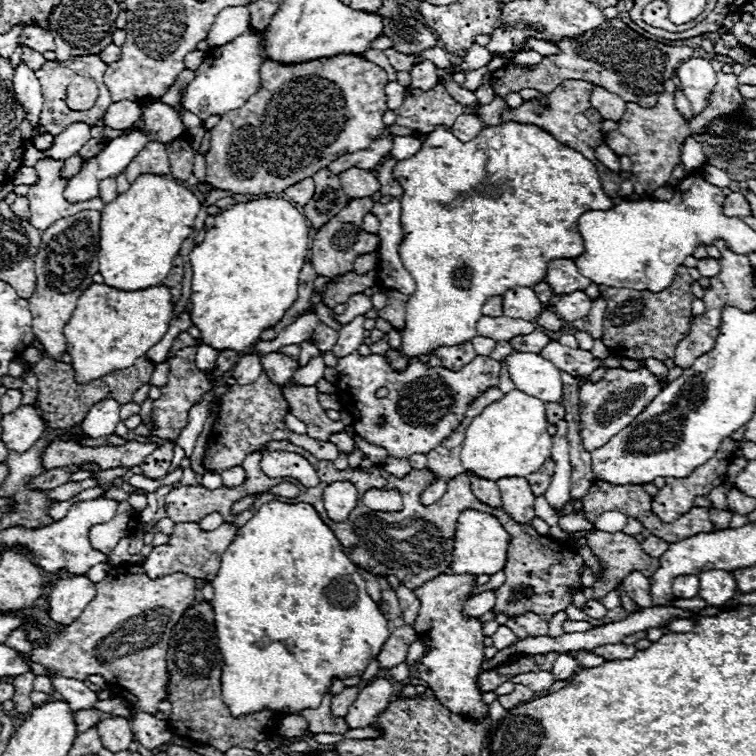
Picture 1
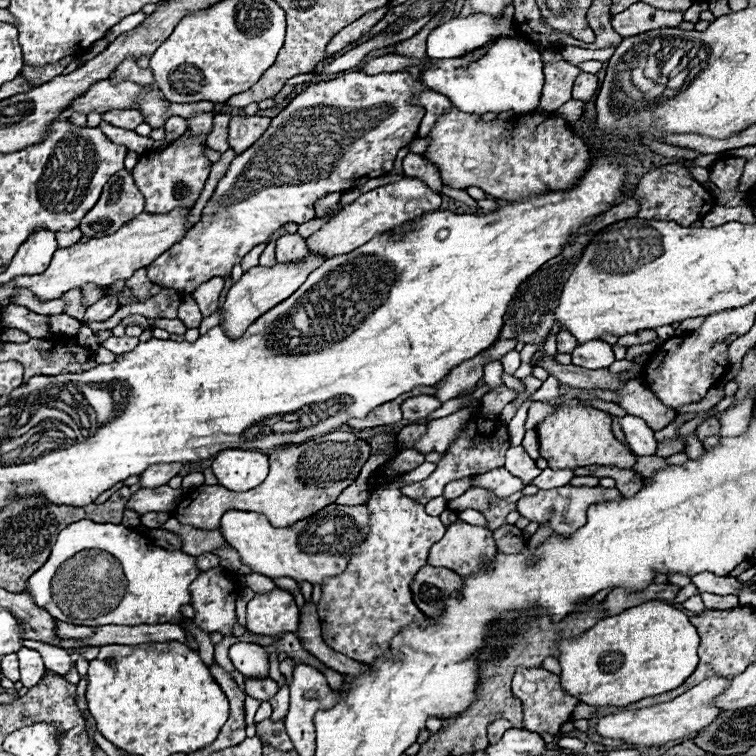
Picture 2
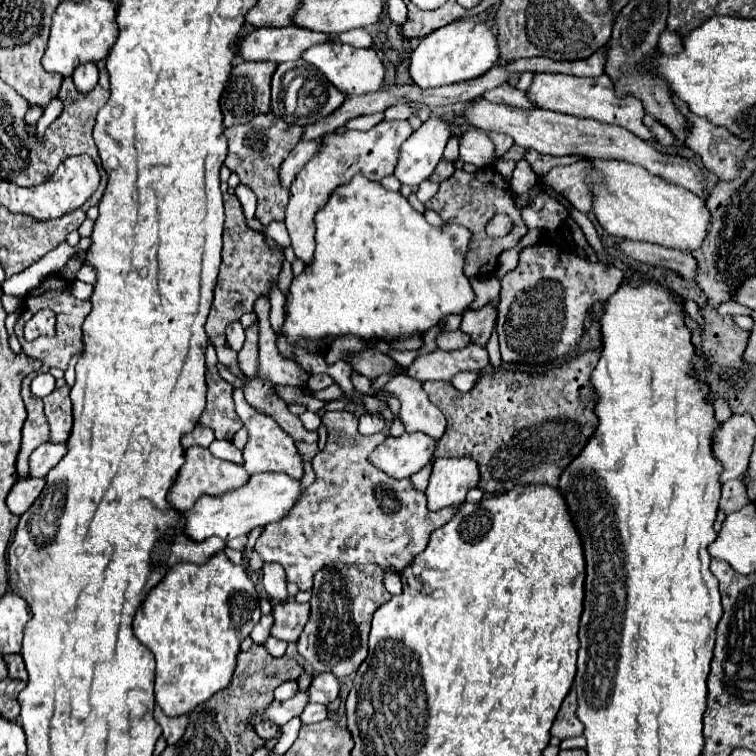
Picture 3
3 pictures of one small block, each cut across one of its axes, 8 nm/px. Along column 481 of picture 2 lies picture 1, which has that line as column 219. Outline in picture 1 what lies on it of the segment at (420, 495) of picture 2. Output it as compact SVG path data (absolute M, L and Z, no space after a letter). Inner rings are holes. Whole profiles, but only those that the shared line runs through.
M264 374L254 384L230 386L228 392L220 398L220 412L216 422L212 424L212 432L206 446L208 454L204 456L204 468L220 474L232 466L240 466L248 454L266 452L266 444L272 440L288 440L300 448L306 448L312 456L320 460L336 460L338 448L332 442L318 442L306 434L294 434L292 430L288 430L284 422L288 412L290 406L282 396L280 386L272 384Z

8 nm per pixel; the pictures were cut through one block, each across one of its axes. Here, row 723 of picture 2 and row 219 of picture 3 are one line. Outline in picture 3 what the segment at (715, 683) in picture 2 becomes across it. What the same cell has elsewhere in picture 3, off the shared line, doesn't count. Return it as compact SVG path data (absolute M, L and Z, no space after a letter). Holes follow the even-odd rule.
M592 160L594 172L588 182L594 184L594 214L602 228L626 240L644 240L674 248L680 252L694 252L708 236L710 210L696 194L658 180L648 170L612 160Z

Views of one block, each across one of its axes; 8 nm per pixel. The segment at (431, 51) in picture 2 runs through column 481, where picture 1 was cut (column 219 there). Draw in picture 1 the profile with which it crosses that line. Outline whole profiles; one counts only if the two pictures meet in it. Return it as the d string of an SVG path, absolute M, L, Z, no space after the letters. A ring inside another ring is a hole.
M246 6L224 8L224 12L220 12L220 16L216 16L216 22L212 24L206 44L210 48L216 48L220 44L230 44L236 36L248 30L248 26L250 26L250 12Z

